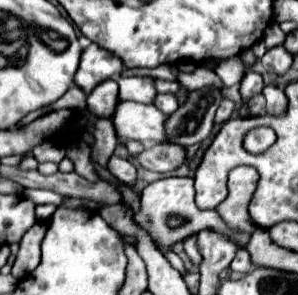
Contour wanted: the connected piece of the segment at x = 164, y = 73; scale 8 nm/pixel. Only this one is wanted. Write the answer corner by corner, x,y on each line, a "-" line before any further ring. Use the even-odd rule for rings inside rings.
160,65
160,67
154,67
154,69
126,69
126,75
132,77
154,77
154,79
166,79
166,81
176,81
176,75
170,71
170,67
166,65

